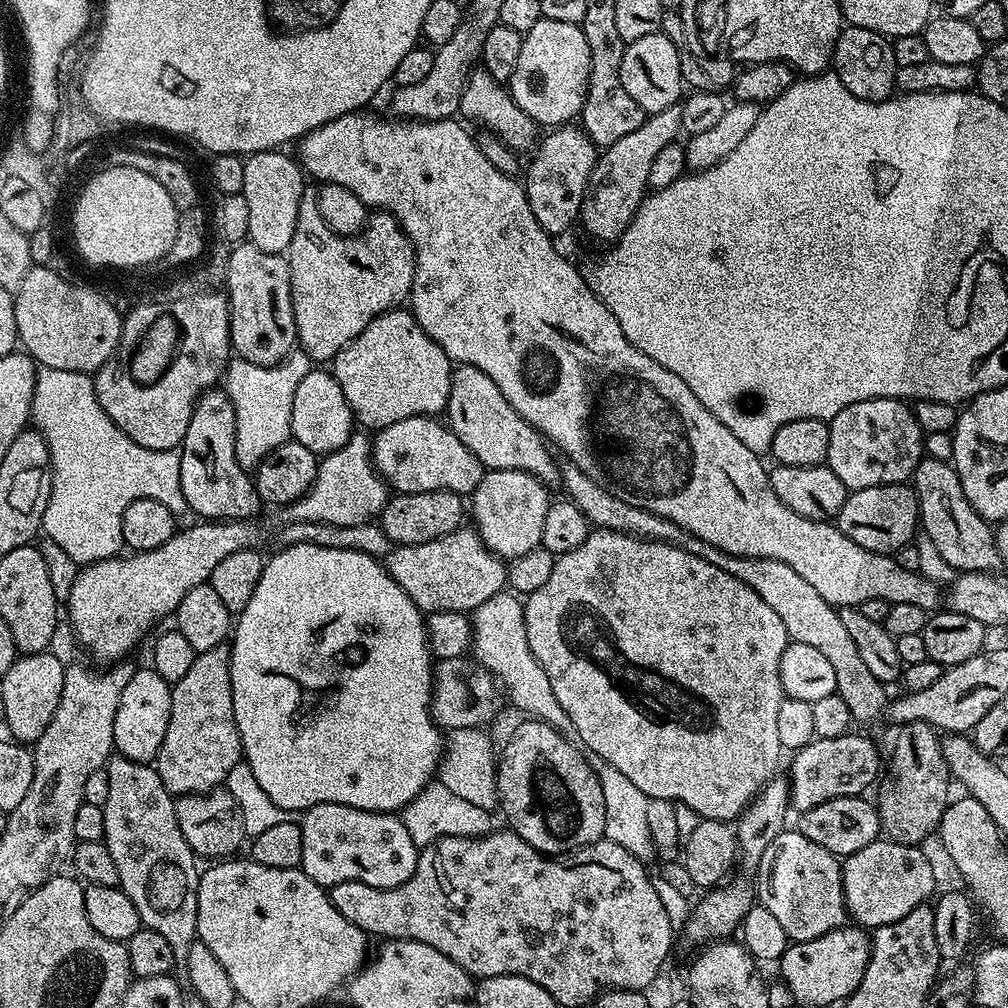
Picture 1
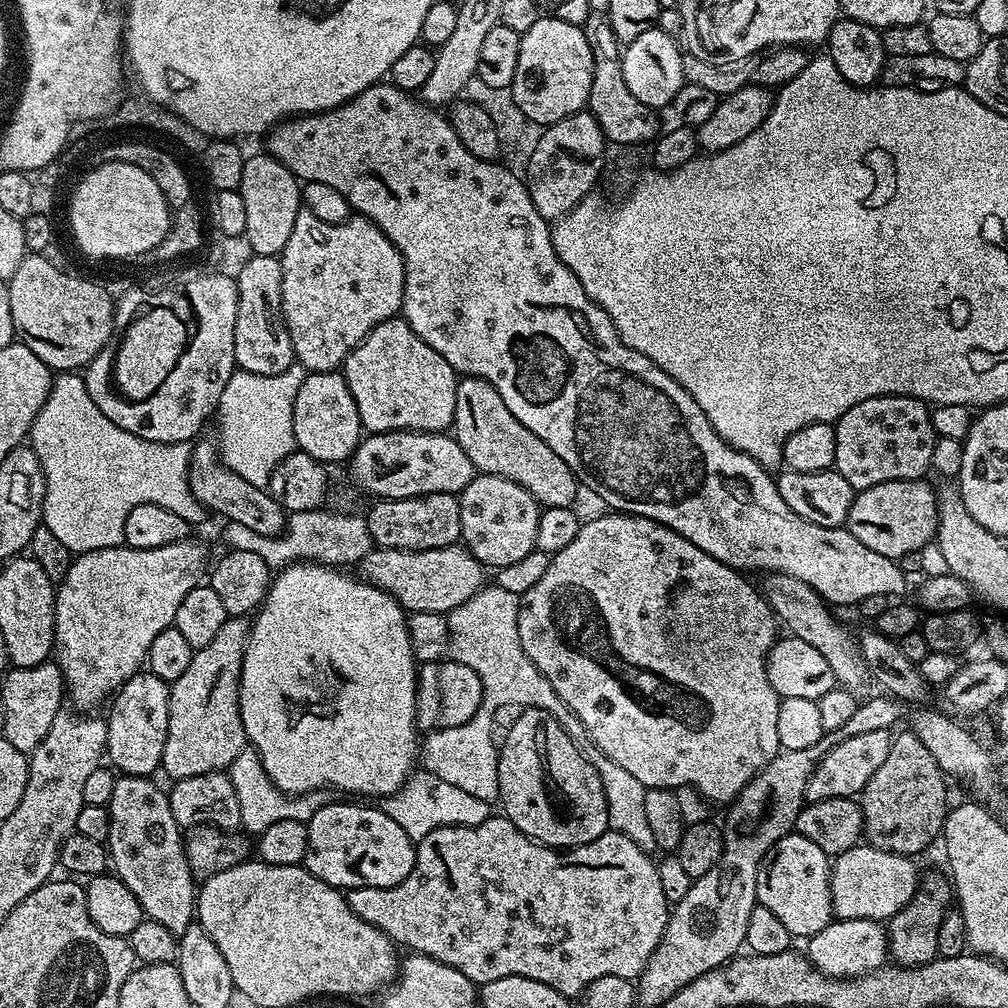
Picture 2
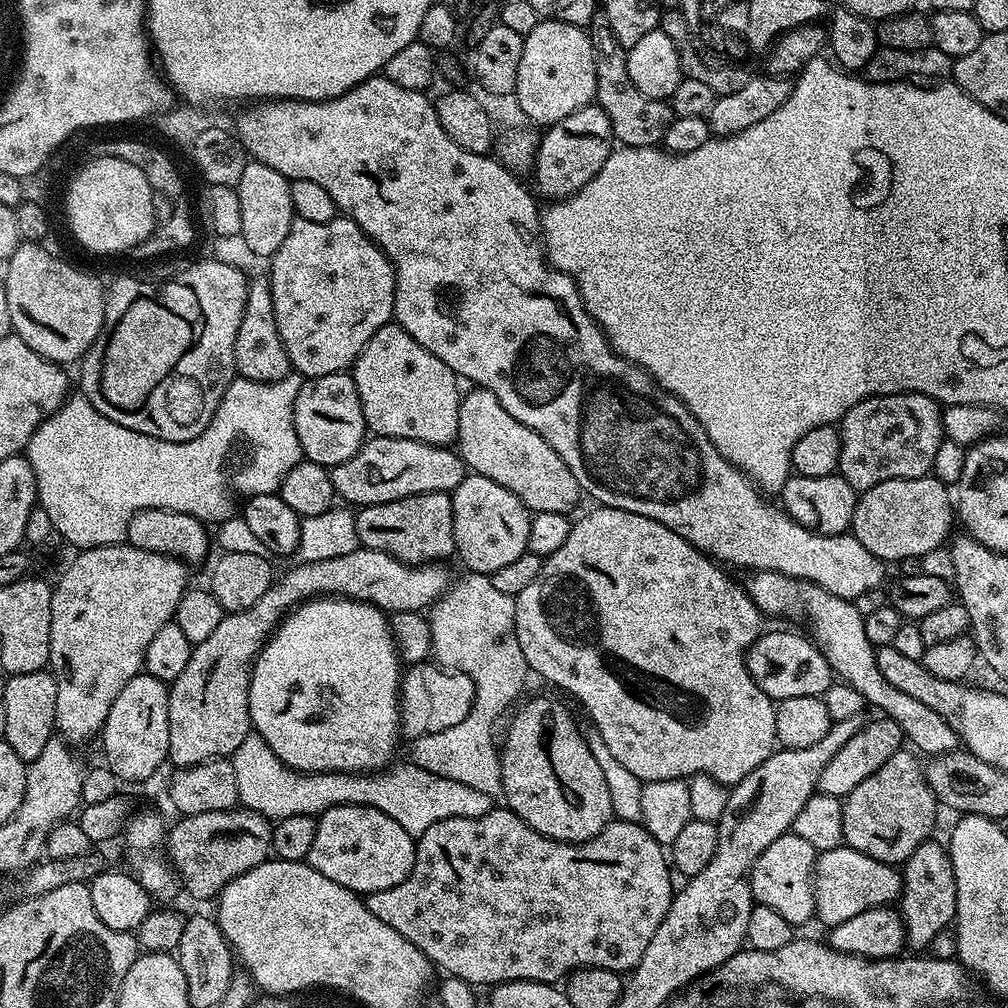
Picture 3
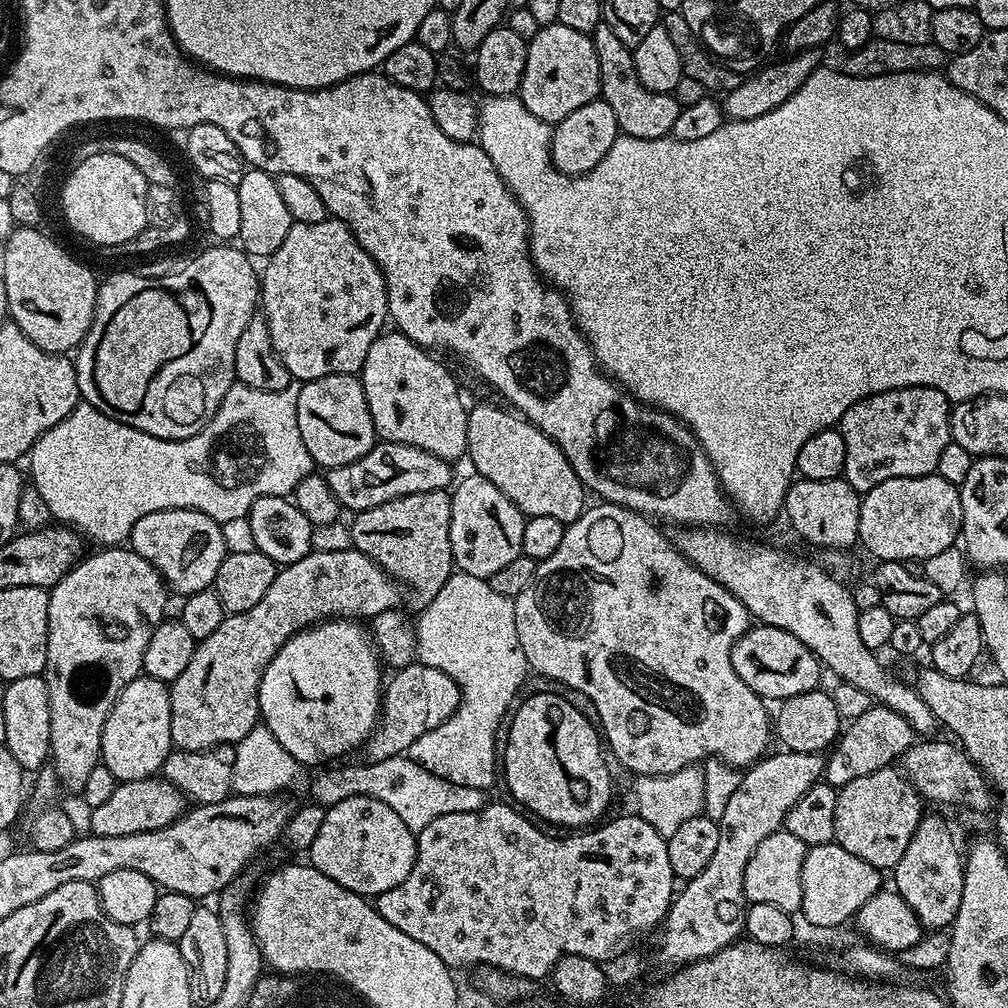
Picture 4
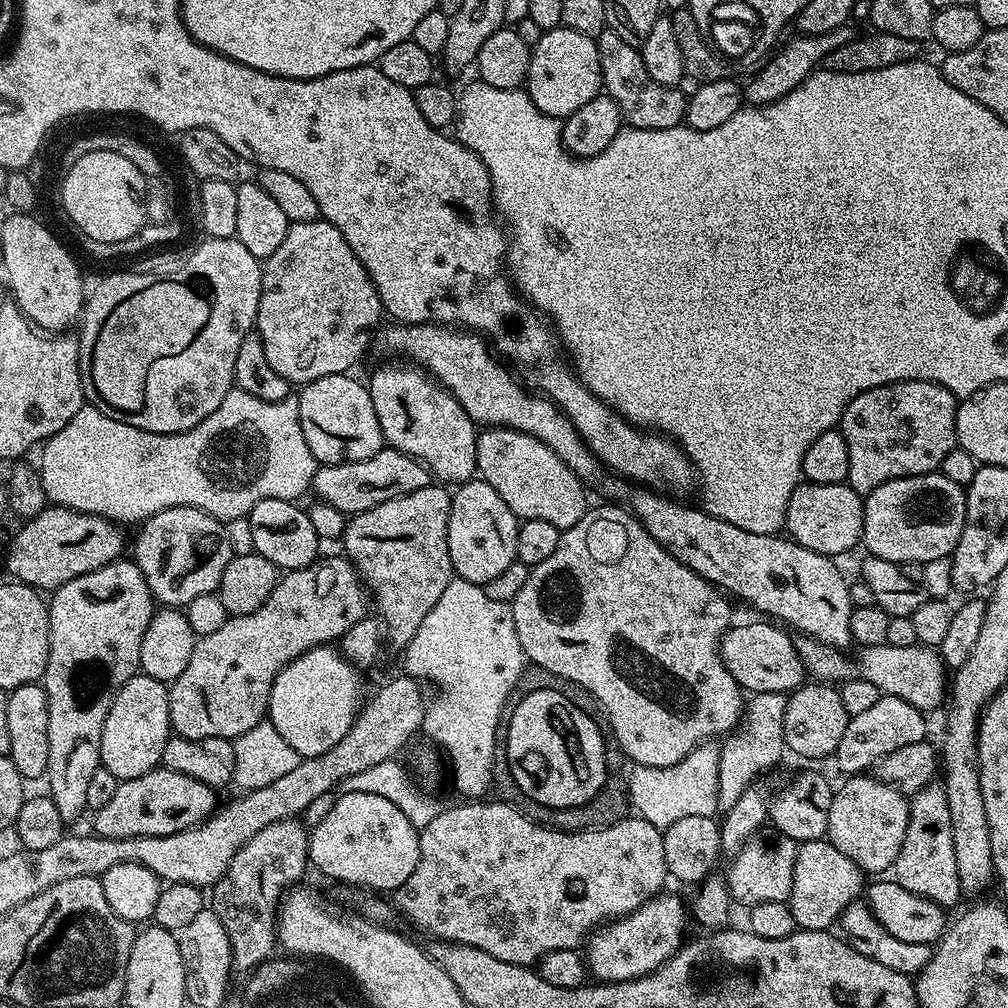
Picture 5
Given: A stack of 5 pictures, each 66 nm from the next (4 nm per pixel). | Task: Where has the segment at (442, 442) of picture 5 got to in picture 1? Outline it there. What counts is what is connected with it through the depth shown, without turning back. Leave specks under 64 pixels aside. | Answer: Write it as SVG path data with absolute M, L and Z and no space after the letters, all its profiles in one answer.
M398 307L371 320L331 361L330 371L346 394L355 423L379 430L402 418L443 413L450 398L453 367L442 346L418 326L411 311Z

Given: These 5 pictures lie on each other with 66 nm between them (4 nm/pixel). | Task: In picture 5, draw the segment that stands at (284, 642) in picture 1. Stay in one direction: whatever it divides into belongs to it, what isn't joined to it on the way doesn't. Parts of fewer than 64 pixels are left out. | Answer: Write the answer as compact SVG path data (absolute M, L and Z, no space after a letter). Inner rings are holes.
M321 646L296 657L276 676L268 694L266 716L301 758L317 756L330 750L330 746L338 746L339 740L355 720L358 711L356 691L360 684L352 671L353 665L335 647ZM336 672L340 675L341 684L332 680ZM292 676L301 676L305 684L299 684ZM340 688L344 692L340 692Z

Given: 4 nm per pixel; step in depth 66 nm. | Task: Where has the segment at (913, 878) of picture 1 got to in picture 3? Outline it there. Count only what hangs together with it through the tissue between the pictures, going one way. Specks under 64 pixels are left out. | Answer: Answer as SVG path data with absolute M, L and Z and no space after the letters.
M841 846L817 855L812 889L816 899L815 919L831 926L847 922L849 918L854 918L854 914L862 914L862 910L891 905L901 895L902 876L893 865L878 862L878 858L870 858L870 854Z

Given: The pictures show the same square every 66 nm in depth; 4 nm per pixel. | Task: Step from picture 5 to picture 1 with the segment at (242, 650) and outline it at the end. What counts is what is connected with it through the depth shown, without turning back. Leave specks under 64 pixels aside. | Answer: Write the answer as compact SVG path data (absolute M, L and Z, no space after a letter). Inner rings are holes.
M461 526L442 538L421 544L401 544L386 557L388 573L410 594L425 614L454 611L471 614L482 602L505 591L508 569L505 561L488 549L475 527ZM221 646L214 650L206 650L199 653L194 658L194 666L190 666L190 671L185 674L176 684L172 685L172 701L170 702L170 726L166 726L166 738L162 738L162 746L158 750L154 761L154 767L158 776L162 780L162 784L173 797L177 796L196 796L199 792L210 792L213 788L219 788L225 783L230 774L230 770L234 770L234 766L241 763L242 749L240 747L240 735L238 734L238 726L234 722L234 694L232 693L232 683L230 682L230 662L232 661L232 653L227 647Z

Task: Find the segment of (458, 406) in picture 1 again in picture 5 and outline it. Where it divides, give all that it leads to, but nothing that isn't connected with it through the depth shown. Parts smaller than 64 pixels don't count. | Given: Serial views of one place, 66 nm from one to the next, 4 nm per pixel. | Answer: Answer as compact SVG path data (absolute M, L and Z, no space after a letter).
M485 427L476 438L476 471L479 479L498 490L498 498L502 498L502 502L506 502L506 506L510 506L520 520L542 518L542 522L551 522L563 530L579 522L590 507L588 496L584 493L585 481L576 476L574 470L570 470L570 466L566 466L566 462L562 462L562 458L558 458L550 446L546 446L546 442L525 432Z

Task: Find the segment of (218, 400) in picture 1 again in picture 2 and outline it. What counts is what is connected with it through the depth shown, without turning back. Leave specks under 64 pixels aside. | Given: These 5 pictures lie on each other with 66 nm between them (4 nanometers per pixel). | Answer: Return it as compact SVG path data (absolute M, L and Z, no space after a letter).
M205 438L195 441L188 462L188 488L194 498L209 513L221 512L225 521L240 522L257 534L278 536L284 530L286 513L284 507L265 489L255 488L246 478L238 478L220 458L220 449Z

